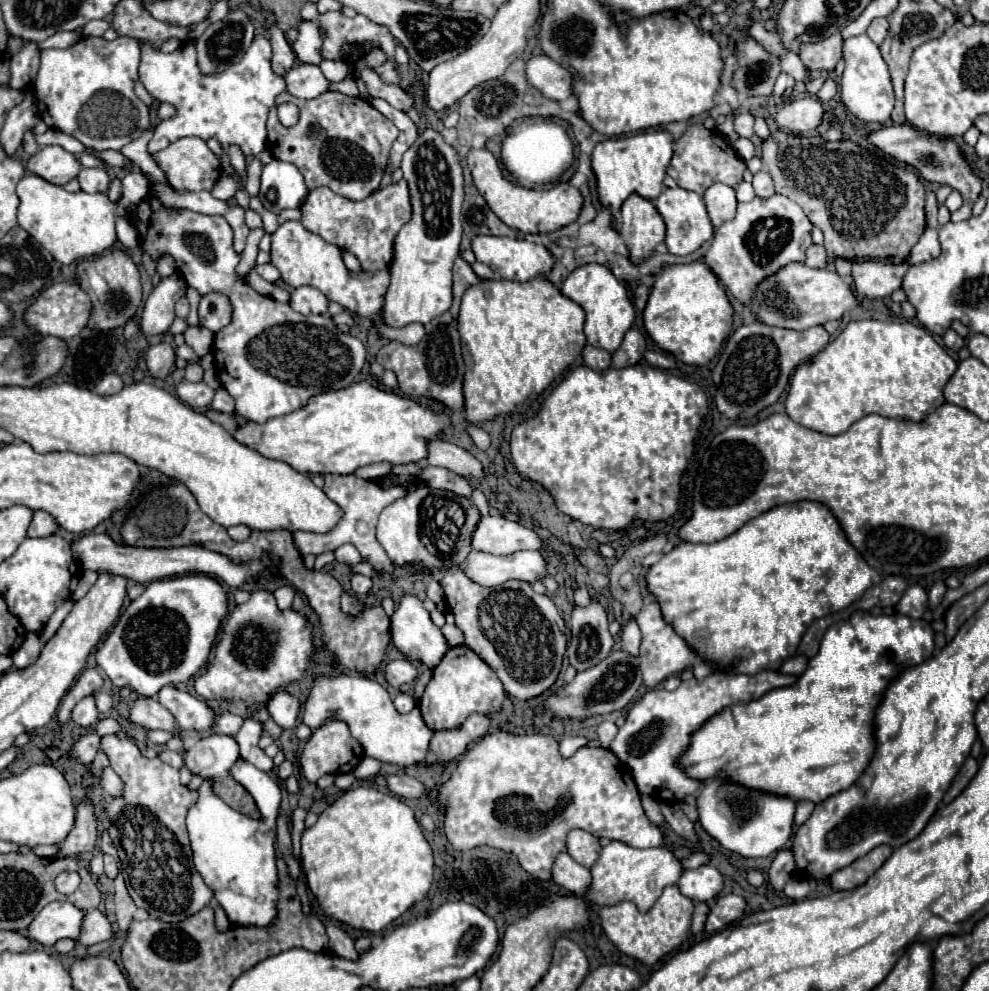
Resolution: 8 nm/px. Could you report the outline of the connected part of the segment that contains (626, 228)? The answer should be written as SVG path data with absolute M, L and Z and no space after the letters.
M630 194L622 204L622 224L620 234L630 252L632 262L648 258L656 244L664 242L666 228L654 202L642 198L640 194Z

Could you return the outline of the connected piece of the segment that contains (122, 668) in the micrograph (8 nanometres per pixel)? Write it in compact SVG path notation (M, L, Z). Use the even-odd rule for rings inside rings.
M190 574L190 576L176 576L154 580L146 586L142 596L130 602L124 614L118 618L114 630L96 650L98 668L106 672L106 676L118 688L132 688L140 696L156 696L160 688L168 684L182 684L188 682L190 676L202 670L210 656L210 648L214 644L220 620L228 612L228 600L222 586L204 574Z

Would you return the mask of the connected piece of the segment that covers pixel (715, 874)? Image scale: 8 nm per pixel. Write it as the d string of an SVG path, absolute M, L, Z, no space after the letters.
M704 864L696 870L682 872L678 880L678 888L684 896L688 896L694 902L710 902L722 892L724 878L714 866Z

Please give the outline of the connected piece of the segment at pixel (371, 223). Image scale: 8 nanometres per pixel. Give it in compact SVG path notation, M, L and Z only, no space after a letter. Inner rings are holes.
M400 180L398 184L390 184L360 202L352 202L344 196L338 196L330 188L314 188L310 190L300 212L302 212L300 222L308 232L318 234L326 242L354 254L360 260L364 272L376 272L386 270L390 266L394 238L398 230L410 220L412 208L410 208L408 184Z

